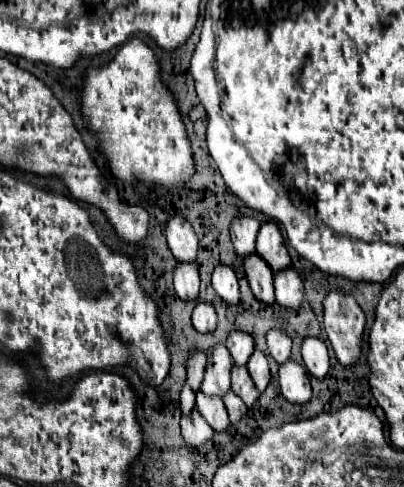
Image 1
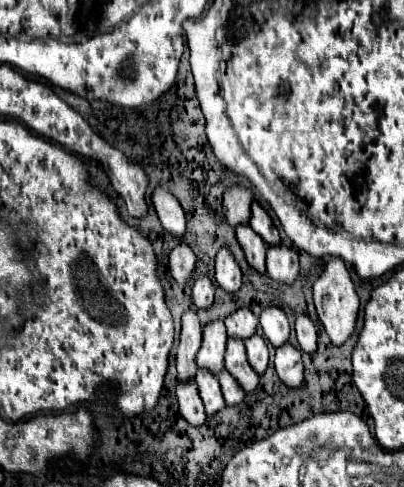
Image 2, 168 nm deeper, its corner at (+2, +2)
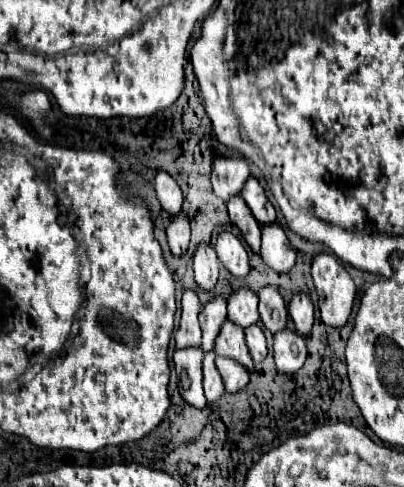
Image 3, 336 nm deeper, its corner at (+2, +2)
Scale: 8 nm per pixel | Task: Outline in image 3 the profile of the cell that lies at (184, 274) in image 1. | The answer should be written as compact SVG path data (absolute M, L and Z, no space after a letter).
M184 213L174 215L170 227L166 229L166 235L168 235L168 245L170 245L170 251L174 253L174 257L180 257L182 253L186 253L188 251L188 243L190 243L188 217Z

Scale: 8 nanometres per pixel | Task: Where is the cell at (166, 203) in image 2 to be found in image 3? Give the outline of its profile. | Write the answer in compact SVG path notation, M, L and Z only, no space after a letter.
M158 171L154 189L156 189L156 197L158 197L162 209L170 215L178 215L178 211L182 209L182 201L184 201L178 183L166 171Z

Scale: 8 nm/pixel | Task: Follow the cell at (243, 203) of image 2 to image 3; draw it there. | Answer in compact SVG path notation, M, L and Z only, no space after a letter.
M216 157L212 169L212 187L218 197L228 201L230 197L238 197L250 177L250 167L246 159L228 159Z

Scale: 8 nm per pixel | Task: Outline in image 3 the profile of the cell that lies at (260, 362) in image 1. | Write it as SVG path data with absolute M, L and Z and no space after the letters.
M252 325L248 329L244 329L246 333L246 345L250 349L250 355L254 359L254 363L262 363L268 355L268 349L266 349L266 337L262 333L262 329L258 325Z

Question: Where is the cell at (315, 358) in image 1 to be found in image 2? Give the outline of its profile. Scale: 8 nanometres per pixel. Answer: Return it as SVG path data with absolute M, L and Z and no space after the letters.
M296 315L296 335L298 335L298 343L300 343L300 349L306 351L306 353L314 353L316 351L316 327L312 323L312 319L308 315Z

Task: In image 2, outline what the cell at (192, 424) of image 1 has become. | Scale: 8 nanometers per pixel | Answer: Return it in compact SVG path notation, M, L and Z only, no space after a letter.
M194 379L178 381L176 383L176 397L180 403L180 413L190 425L200 427L202 423L206 423L204 405L202 405L202 399L198 395L198 385Z

